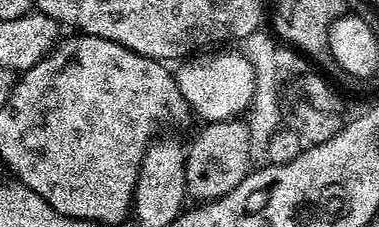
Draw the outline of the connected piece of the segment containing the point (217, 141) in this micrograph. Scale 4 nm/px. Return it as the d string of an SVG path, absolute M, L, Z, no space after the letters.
M243 118L205 122L200 132L192 139L192 147L186 151L186 185L188 195L200 203L226 197L253 170L252 152L254 146L250 139L250 129Z

